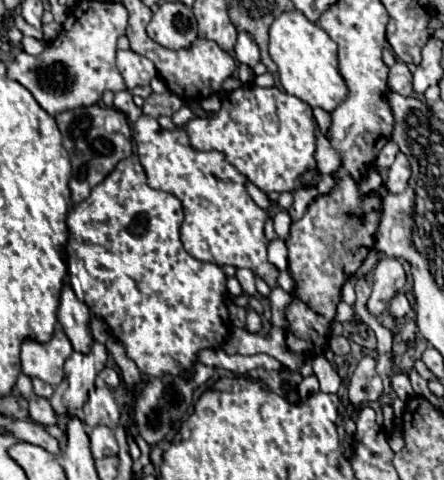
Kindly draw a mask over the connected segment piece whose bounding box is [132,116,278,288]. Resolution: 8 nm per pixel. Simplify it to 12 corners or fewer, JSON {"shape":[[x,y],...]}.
{"shape":[[140,116],[148,184],[182,202],[202,262],[250,268],[274,288],[268,214],[220,152]]}

